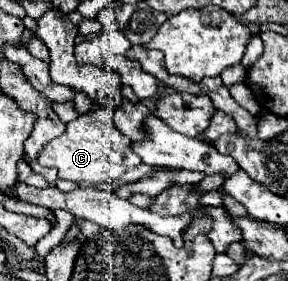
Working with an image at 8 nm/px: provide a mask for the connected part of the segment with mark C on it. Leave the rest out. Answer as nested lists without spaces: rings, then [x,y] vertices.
[[[100,106],[90,110],[88,114],[80,114],[76,120],[66,124],[66,132],[52,142],[48,142],[40,156],[38,162],[46,168],[56,168],[58,178],[62,180],[72,180],[72,182],[114,182],[118,180],[124,172],[136,168],[142,160],[138,154],[132,150],[130,138],[126,138],[114,124],[112,120],[112,108]]]

